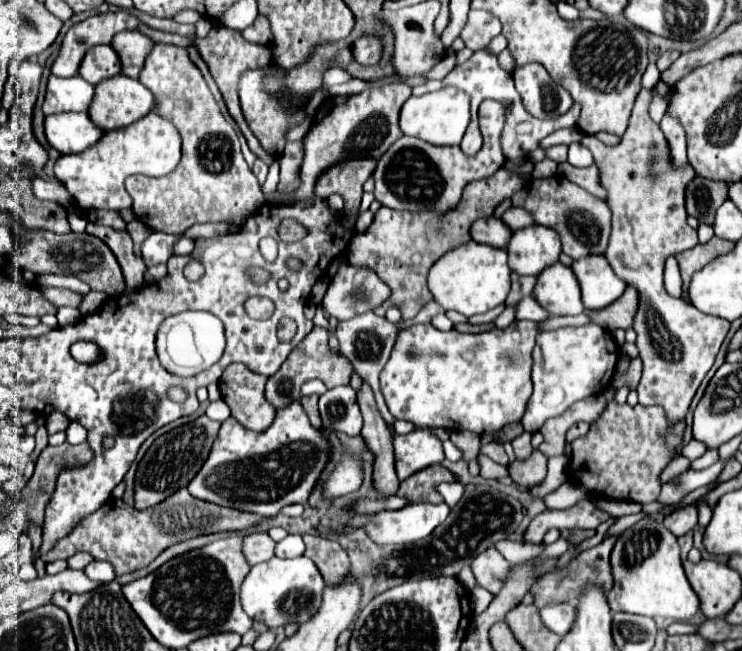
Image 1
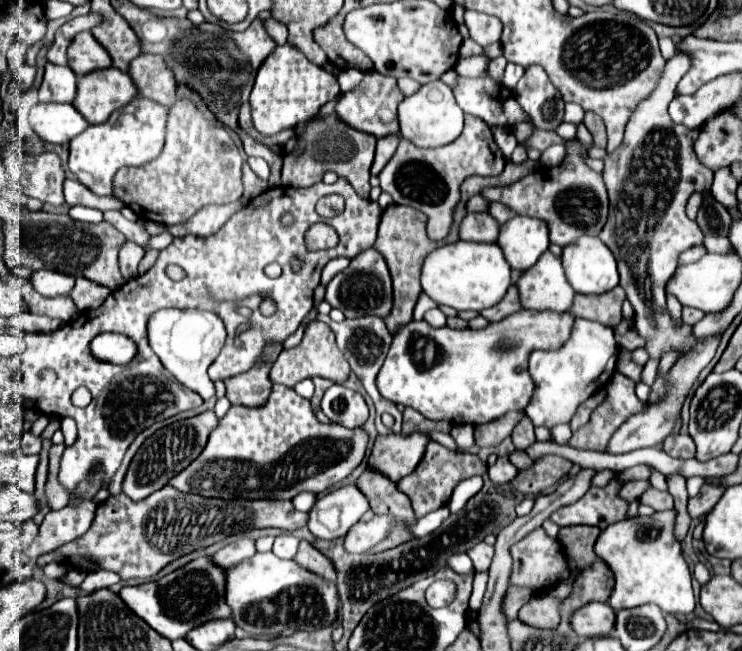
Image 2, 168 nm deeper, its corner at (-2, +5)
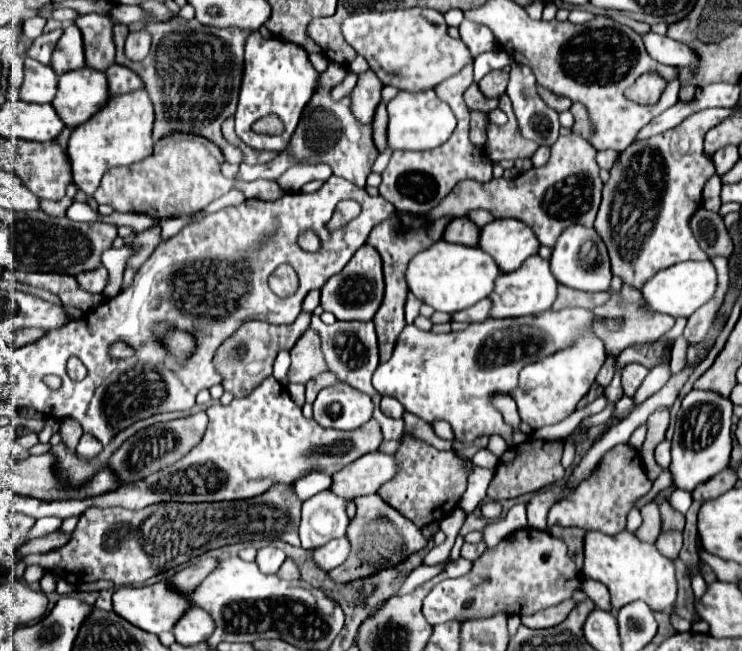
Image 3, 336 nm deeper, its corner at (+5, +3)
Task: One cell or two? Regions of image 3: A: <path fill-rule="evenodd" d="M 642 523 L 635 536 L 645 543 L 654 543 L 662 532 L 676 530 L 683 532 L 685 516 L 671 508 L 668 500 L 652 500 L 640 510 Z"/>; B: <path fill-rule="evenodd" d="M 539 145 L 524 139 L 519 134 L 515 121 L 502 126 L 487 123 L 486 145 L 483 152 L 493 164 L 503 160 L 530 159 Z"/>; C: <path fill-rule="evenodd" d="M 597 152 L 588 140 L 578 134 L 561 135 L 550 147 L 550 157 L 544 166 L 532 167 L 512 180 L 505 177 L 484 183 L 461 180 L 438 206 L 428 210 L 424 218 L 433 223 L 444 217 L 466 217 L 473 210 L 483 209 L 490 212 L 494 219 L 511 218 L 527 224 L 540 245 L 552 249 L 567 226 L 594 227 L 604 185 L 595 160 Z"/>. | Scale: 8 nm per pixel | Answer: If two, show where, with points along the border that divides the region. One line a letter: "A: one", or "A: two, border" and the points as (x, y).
A: two, border (659, 501), (661, 529), (663, 531)
B: one
C: one

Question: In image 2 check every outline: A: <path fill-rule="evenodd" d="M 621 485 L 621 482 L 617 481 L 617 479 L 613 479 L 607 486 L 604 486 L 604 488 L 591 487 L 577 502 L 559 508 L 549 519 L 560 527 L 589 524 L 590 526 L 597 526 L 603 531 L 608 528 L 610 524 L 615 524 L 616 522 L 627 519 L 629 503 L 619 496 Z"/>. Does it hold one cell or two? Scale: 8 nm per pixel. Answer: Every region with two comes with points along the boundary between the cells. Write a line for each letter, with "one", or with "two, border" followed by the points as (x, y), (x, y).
A: one

